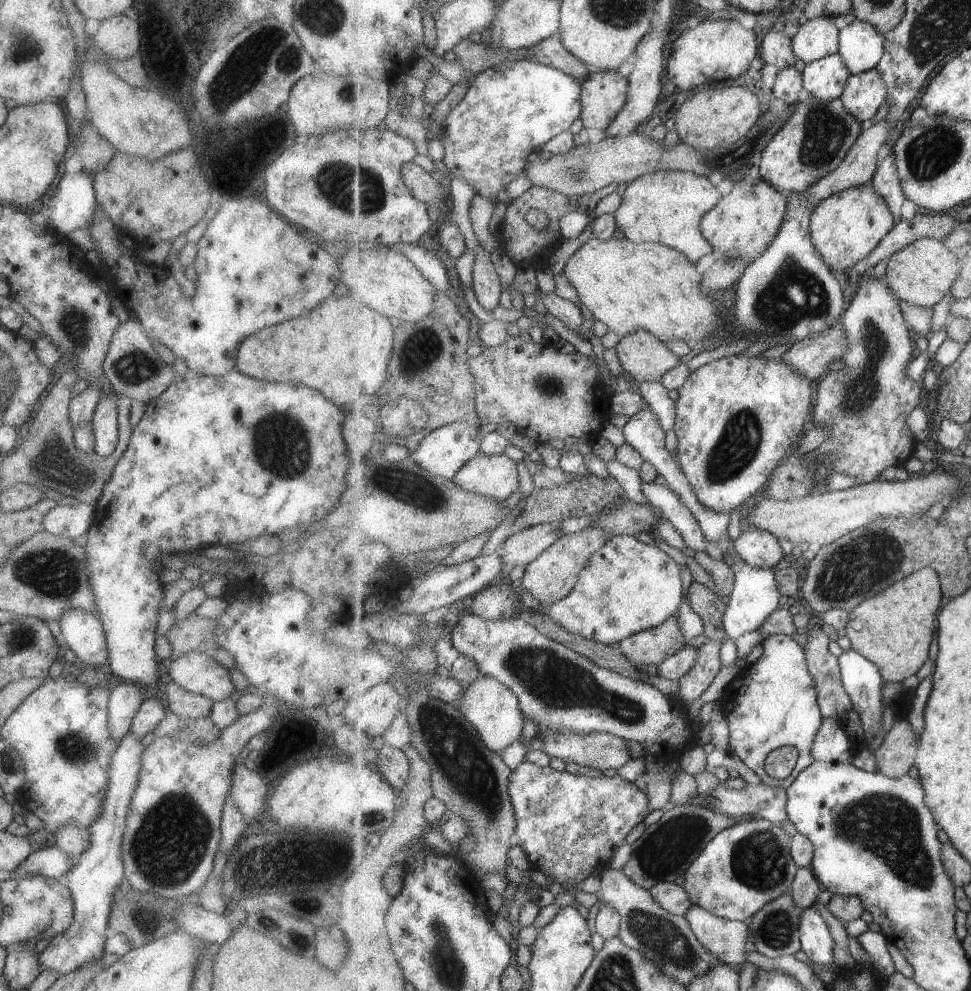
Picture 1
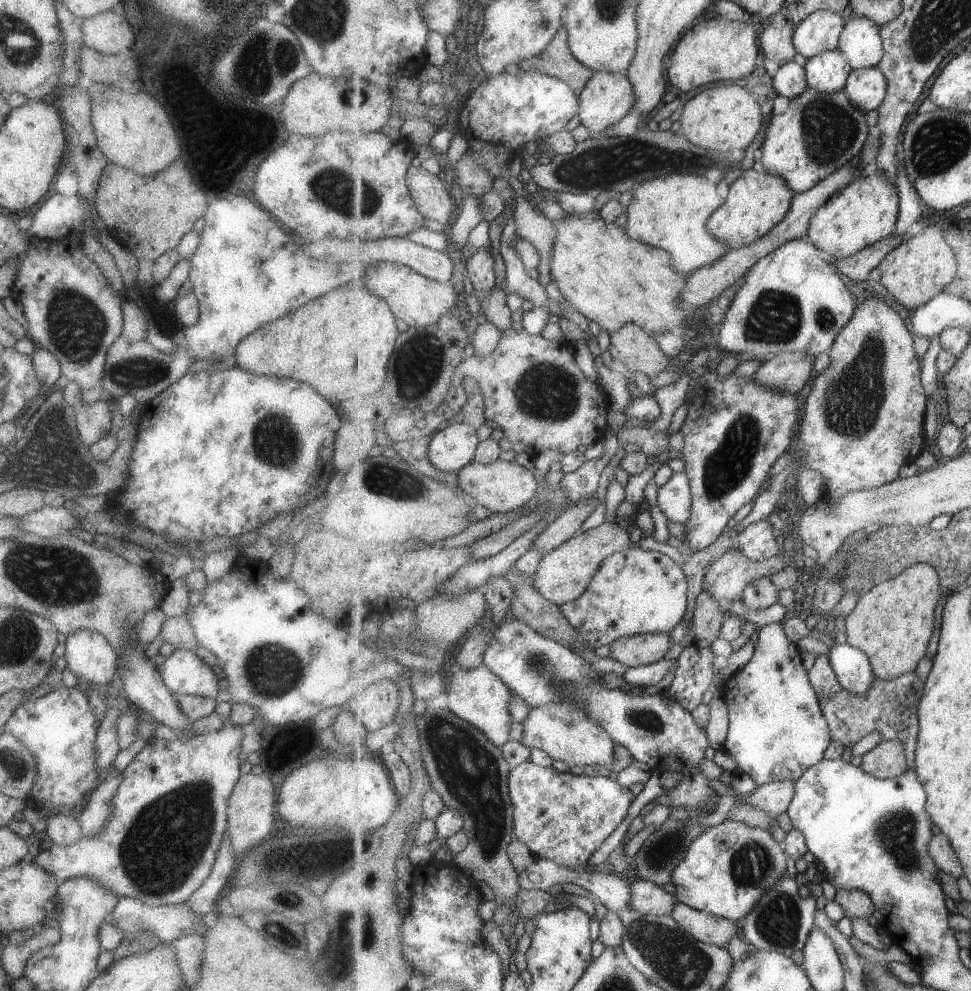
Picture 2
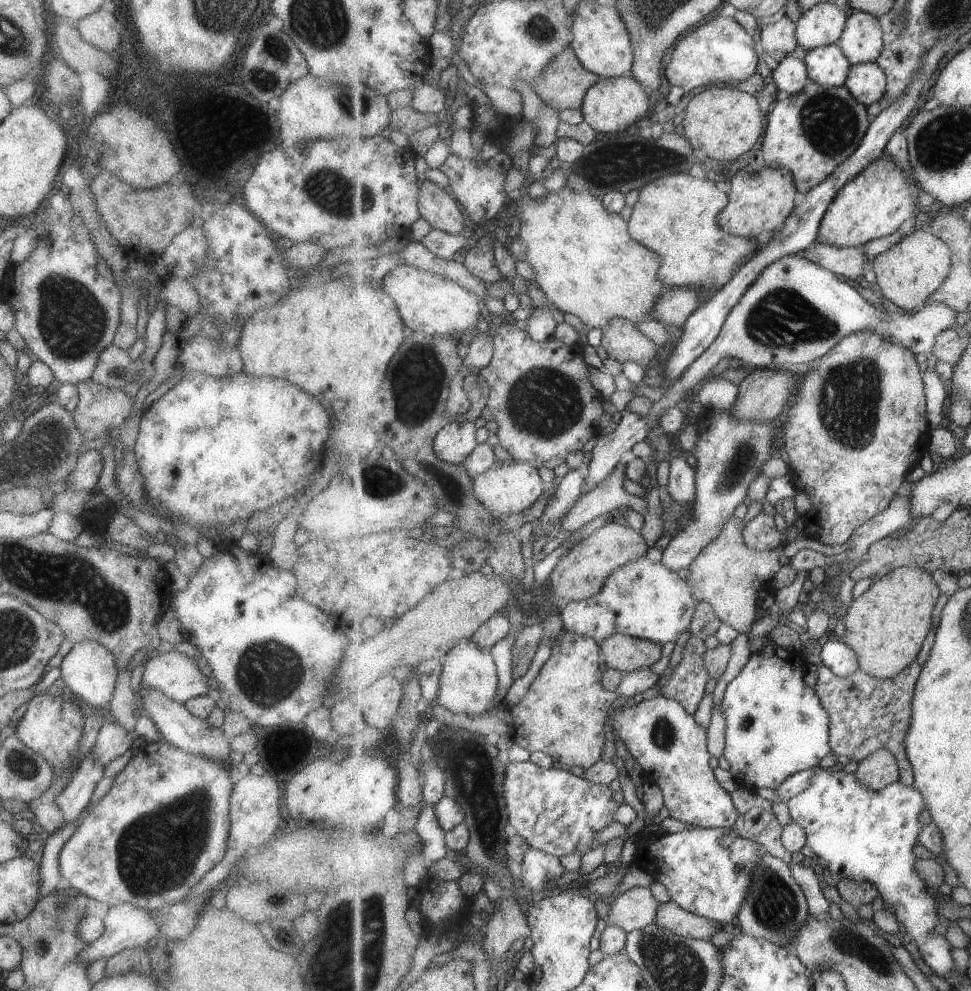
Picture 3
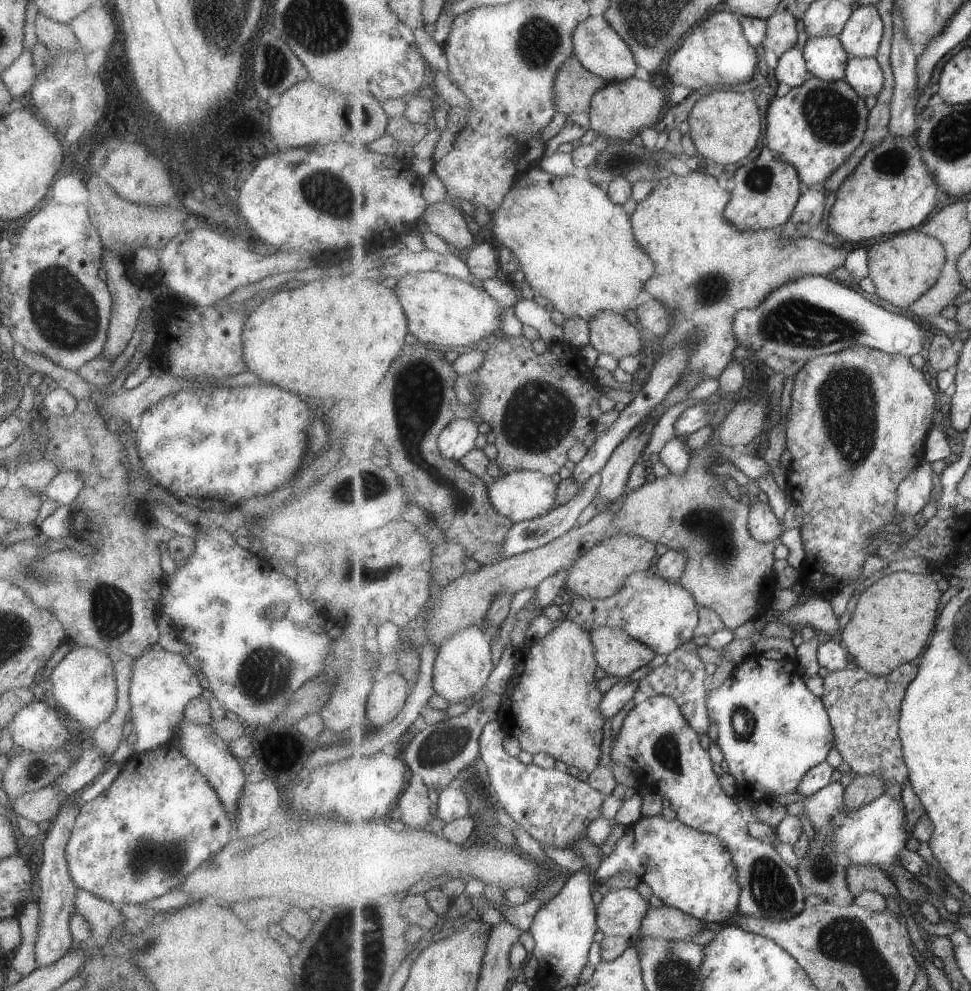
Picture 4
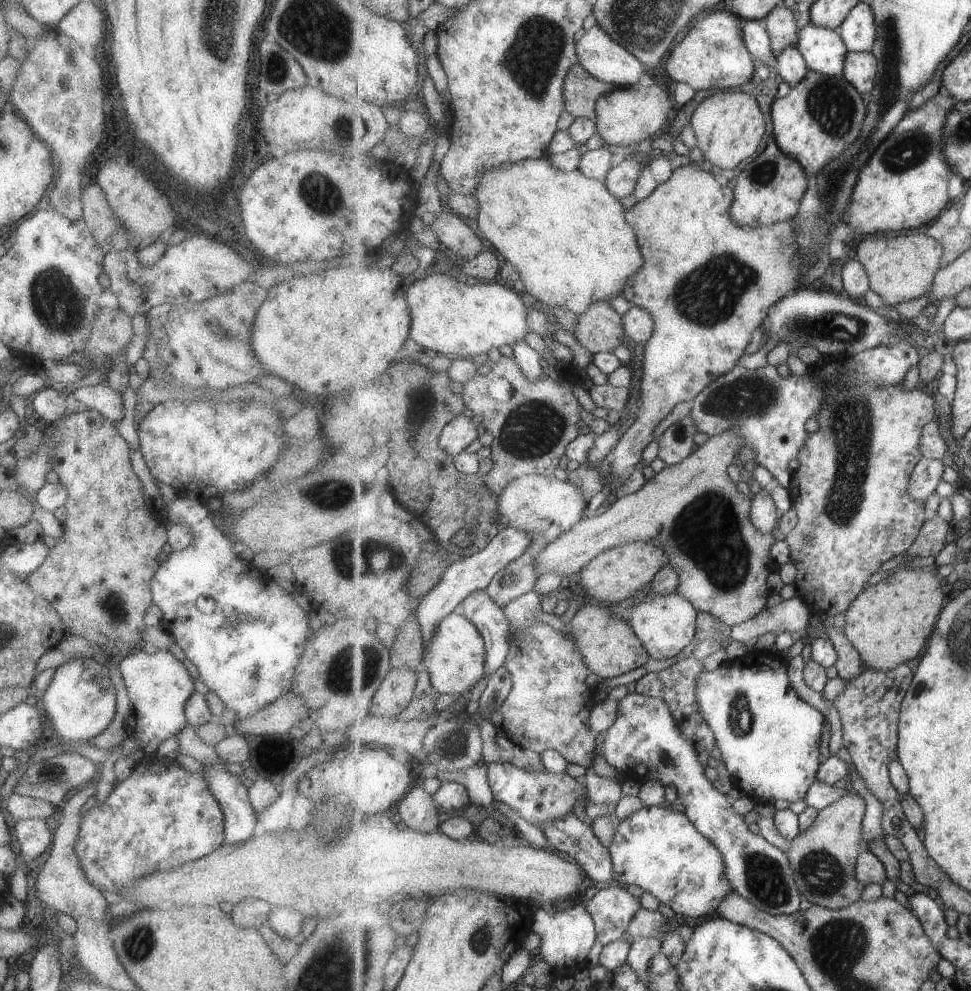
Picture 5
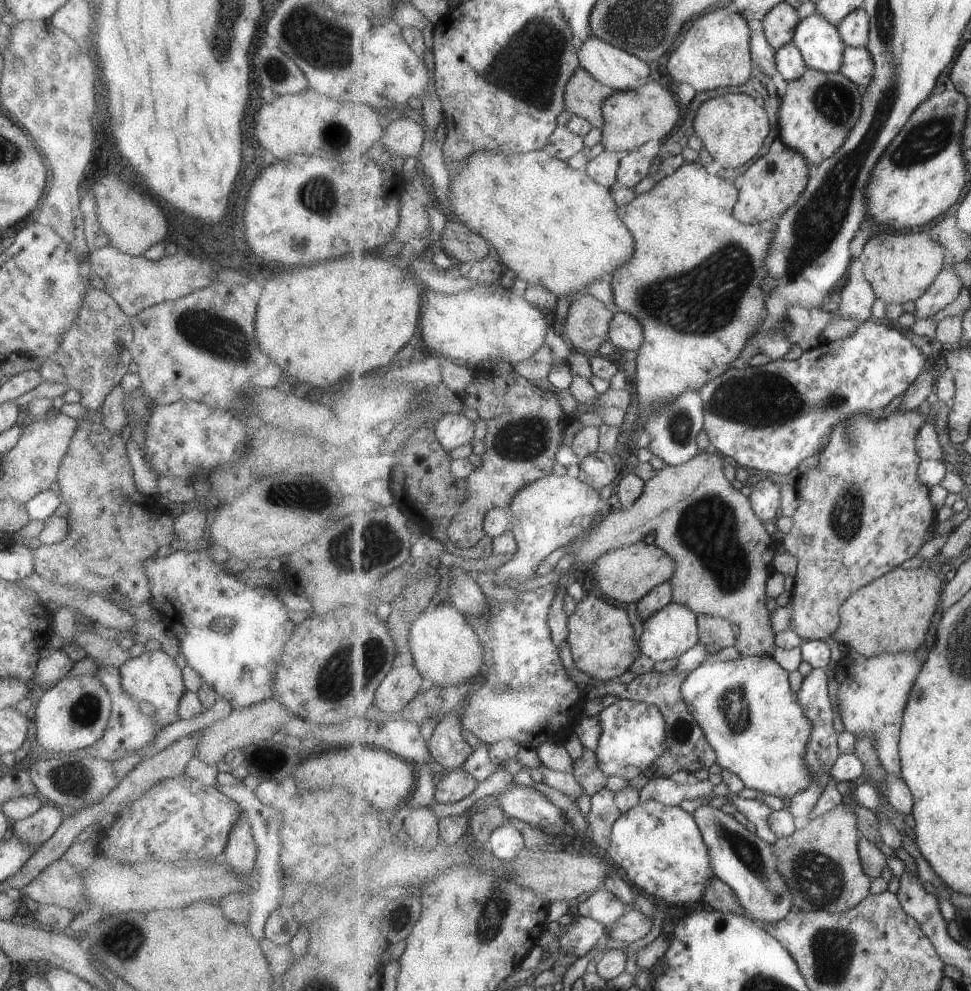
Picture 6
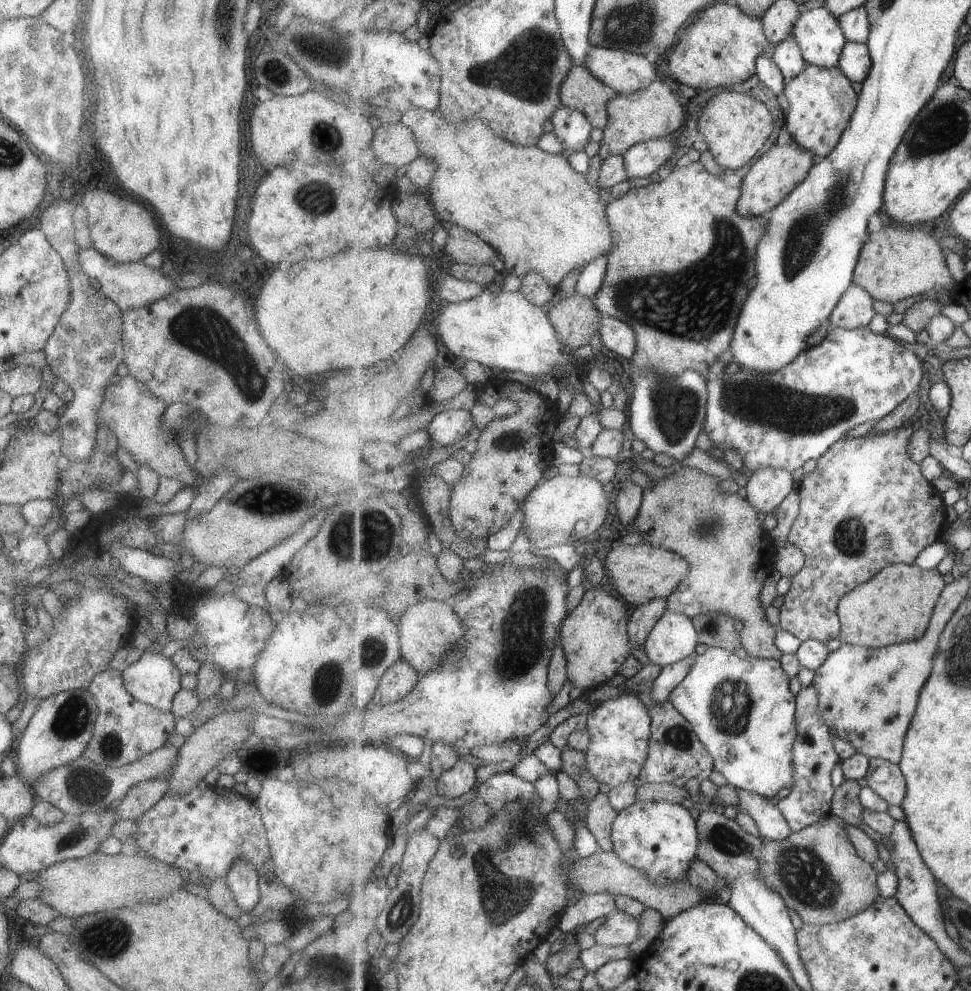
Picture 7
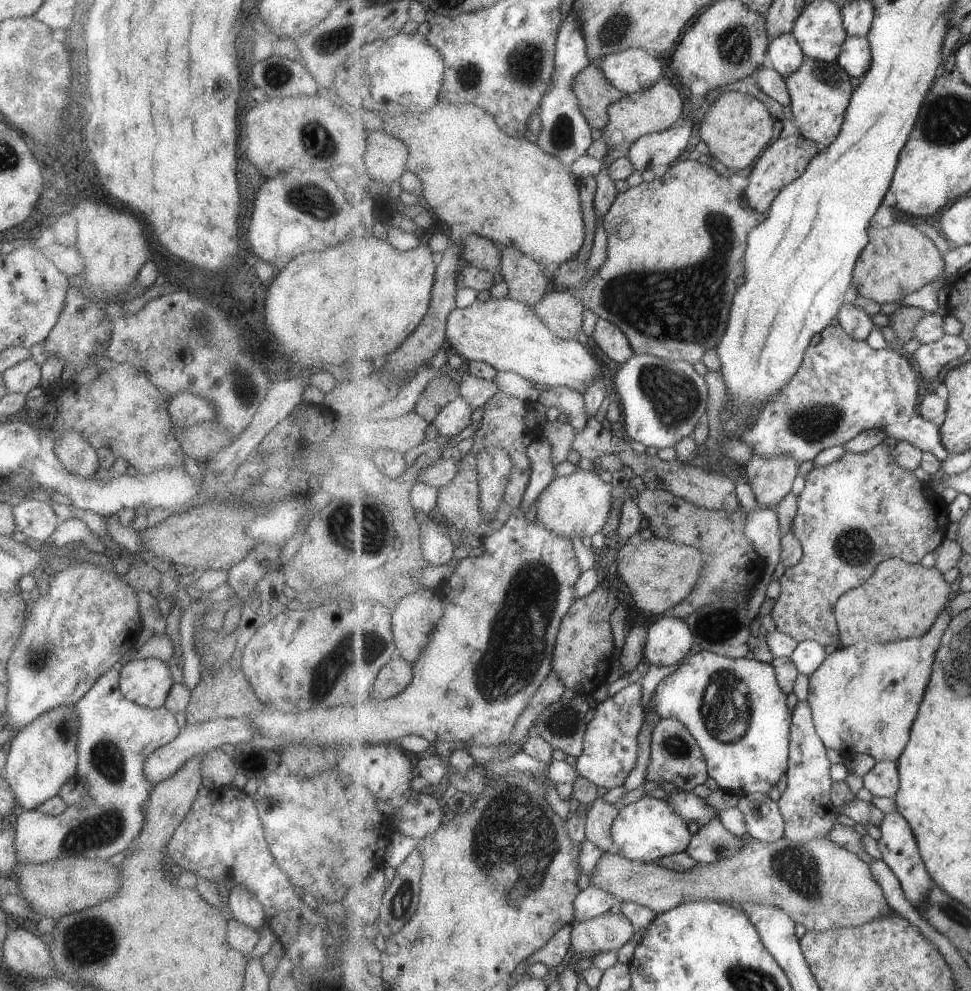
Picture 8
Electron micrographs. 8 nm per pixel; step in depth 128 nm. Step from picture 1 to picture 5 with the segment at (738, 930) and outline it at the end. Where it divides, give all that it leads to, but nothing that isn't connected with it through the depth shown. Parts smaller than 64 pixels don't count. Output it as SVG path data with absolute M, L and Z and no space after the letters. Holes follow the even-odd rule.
M643 907L630 922L628 934L637 939L640 937L654 936L655 938L664 938L667 934L676 933L679 926L685 925L683 915L677 915L669 920L659 912L652 911Z

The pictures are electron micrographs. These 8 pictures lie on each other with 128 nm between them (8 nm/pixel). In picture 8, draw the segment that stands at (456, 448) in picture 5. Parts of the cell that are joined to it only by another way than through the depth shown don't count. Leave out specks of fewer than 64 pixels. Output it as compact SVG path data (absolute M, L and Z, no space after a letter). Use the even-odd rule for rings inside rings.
M462 396L451 401L434 420L434 426L443 436L457 436L471 424L472 406Z

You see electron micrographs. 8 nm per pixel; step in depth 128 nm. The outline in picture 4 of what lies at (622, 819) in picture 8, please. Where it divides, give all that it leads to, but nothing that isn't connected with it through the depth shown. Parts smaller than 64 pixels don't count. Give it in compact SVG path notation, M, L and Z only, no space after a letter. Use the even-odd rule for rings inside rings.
M662 815L643 817L637 824L627 827L626 835L618 842L612 855L602 860L593 872L593 878L597 882L605 882L609 877L622 872L635 873L663 904L678 908L704 922L717 924L733 918L740 907L742 888L738 880L738 868L733 860L731 849L717 835L691 828L678 818L667 822Z

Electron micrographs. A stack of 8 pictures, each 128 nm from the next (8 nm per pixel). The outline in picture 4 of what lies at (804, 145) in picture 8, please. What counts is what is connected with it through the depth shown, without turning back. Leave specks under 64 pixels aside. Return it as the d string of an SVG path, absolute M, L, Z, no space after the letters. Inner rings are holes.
M767 147L757 160L739 167L734 176L732 199L725 209L725 216L742 231L762 231L783 226L795 212L801 198L800 172L795 165L775 158Z

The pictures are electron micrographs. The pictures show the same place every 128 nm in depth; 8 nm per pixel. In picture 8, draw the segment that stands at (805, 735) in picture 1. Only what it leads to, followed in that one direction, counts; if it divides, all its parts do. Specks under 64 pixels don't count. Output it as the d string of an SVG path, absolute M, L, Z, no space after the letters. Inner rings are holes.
M701 649L695 656L688 655L675 672L657 684L650 701L660 719L675 718L689 728L703 750L709 776L716 781L719 789L739 796L755 792L769 794L788 772L794 712L789 710L787 694L777 682L773 664L749 658L731 659Z

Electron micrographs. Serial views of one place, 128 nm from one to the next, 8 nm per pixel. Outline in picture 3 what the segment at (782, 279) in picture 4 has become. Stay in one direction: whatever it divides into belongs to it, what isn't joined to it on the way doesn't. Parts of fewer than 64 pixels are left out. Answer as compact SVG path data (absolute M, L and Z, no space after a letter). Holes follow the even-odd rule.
M680 173L680 174L670 174L665 175L664 177L658 178L653 182L650 182L647 186L644 186L641 191L639 198L635 205L633 206L632 214L628 220L628 225L630 228L630 232L632 237L641 244L644 244L647 248L658 252L663 256L664 263L660 268L660 279L664 282L665 287L688 287L689 285L693 285L696 289L703 289L704 292L707 291L710 296L704 301L704 304L720 289L727 284L731 280L731 277L747 262L746 258L749 255L752 255L752 252L755 251L756 254L759 252L759 248L761 248L761 242L759 239L748 239L745 237L738 237L728 233L719 223L718 216L720 212L728 205L730 201L729 195L726 192L722 192L717 188L717 184L713 182L713 180L705 179L697 179L688 173ZM816 241L803 254L807 260L831 270L837 276L843 276L850 280L863 276L864 267L867 264L861 245L852 248L837 248L837 246L821 244Z

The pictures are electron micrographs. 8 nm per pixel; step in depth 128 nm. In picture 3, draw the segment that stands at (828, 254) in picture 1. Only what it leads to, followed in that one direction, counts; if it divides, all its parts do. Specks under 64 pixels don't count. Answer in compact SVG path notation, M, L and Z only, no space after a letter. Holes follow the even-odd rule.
M884 153L859 176L849 180L831 202L819 228L818 242L852 248L895 234L907 220L913 220L913 216L923 211L918 199L920 191L923 188L915 172L905 172L905 168L895 164L891 154Z

